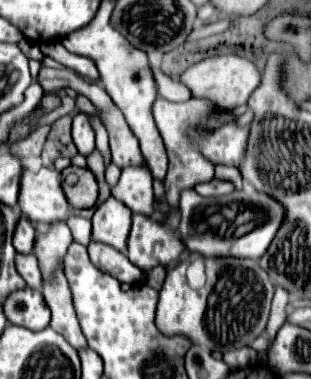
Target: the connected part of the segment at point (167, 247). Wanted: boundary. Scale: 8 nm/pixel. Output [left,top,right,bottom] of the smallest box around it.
[127,214,185,270]

